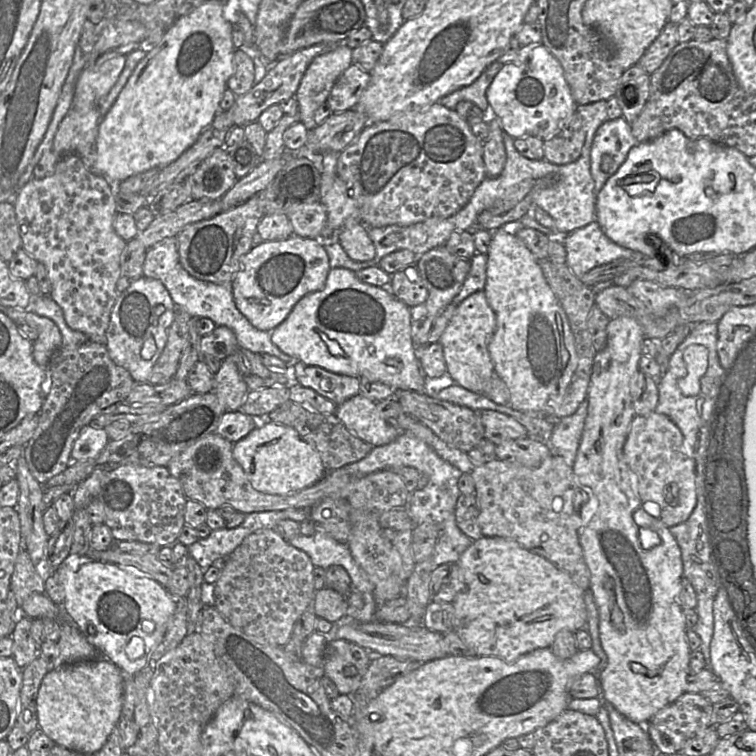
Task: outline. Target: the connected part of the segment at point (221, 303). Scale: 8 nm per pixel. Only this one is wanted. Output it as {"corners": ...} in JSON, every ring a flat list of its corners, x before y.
{"corners":[[176,237,166,238,147,251,143,264,143,276,159,280,167,289,170,297,177,307,182,308,191,317,209,318,216,326,230,328,237,339,239,348,250,350,257,354,269,354,285,362,288,367,293,367,299,362,296,358,282,353,271,342,270,332,256,329,248,319,238,310,233,299,231,284,215,284,199,280,191,276,181,265,178,242]]}

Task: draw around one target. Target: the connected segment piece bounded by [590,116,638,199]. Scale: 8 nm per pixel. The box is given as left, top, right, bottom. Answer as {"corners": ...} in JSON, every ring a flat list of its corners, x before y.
{"corners":[[623,116,613,120,607,119,604,123,602,123,599,126,593,139,593,143,591,146,591,154,590,154,591,175,595,183,594,187,595,199,596,199,596,194,602,189,607,179,611,177,618,170,618,168,625,161,630,149,637,144,638,141,632,134,631,124,629,124]]}

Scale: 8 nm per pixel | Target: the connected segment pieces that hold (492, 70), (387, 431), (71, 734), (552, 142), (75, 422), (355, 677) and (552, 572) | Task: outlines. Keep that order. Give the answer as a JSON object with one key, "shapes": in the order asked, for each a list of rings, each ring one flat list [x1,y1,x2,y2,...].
{"shapes":[[[498,61,493,62,472,84,443,96,438,103,449,109,455,109,458,102,467,100,477,105,482,111,485,111,488,108,486,91,502,66,503,64]],[[361,394,337,405,334,415,350,433,373,447,389,444,400,435,380,416,376,403]],[[105,657,52,668,40,684,38,727,55,744,84,754,99,751,121,718,125,674]],[[575,111,553,137,544,140,543,159,557,165,569,164,579,158,584,143,582,118]],[[89,340,75,348,61,347,47,370,48,394,39,412,38,426,24,446,30,472,42,485,69,466,72,447,81,429,104,409,123,402,136,384,125,368,112,361,106,345]],[[343,639,330,640,325,648,322,670,342,695,352,696,360,687,370,663,370,653]],[[482,536,461,554,457,565,461,589,452,602,453,631,478,657,494,656,513,662,536,649,550,648,558,632,568,630,576,633,587,625,584,591,552,562,514,540]]]}

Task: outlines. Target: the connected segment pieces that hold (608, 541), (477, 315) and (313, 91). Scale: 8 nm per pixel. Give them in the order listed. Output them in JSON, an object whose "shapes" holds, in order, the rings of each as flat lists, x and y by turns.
{"shapes":[[[621,316,609,321,607,326,607,340,605,347,598,351,594,358,592,374,588,388,587,400,589,403,588,414,584,424,582,438,578,448,575,463,573,465,574,474,578,482,587,487,589,504,586,515,588,523,582,526,582,533,579,536,580,544,583,550,586,565,590,571,590,590,593,593,596,606,599,613,599,637,602,648,607,655,607,665,599,675,599,681,602,687,604,699,614,706,614,708,626,718,637,724,647,724,647,722,661,709,677,700,685,693,685,686,688,676,690,675,690,657,691,650,687,641,687,627,679,593,681,591,681,581,683,578,683,564,681,559,680,548,677,541,670,532,670,529,664,524,647,524,648,519,644,512,639,510,639,495,637,490,637,476,629,469,624,457,624,444,627,439,629,429,634,418,634,409,632,396,630,392,630,381,633,375,639,370,639,361,642,356,642,341,644,333,640,324,631,317]],[[484,291,476,292,463,300,443,332,439,343,443,347,448,375,460,386,484,394,486,384,495,375,489,345,496,330,496,315]],[[339,43,327,53,316,56,305,71,295,94,298,114,308,131,317,124,314,113,327,101,337,79,352,64,352,49]]]}

